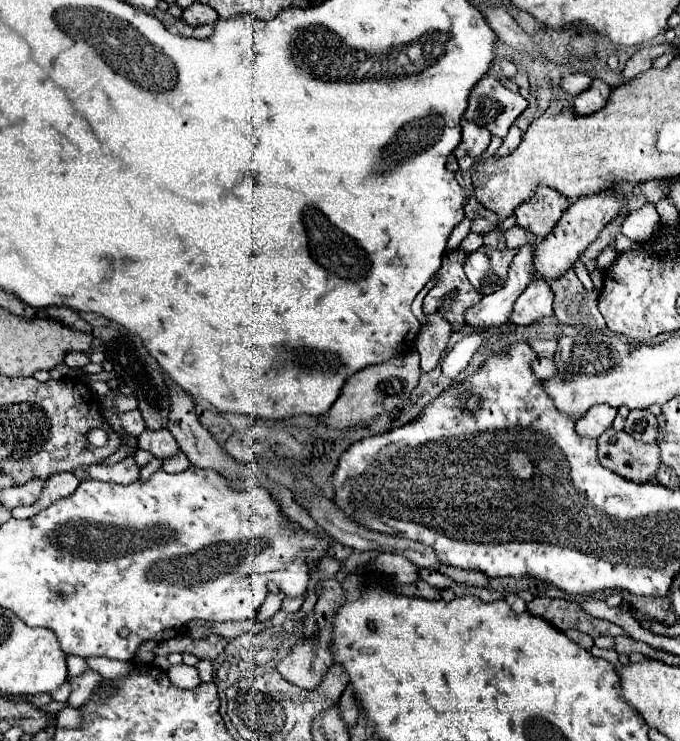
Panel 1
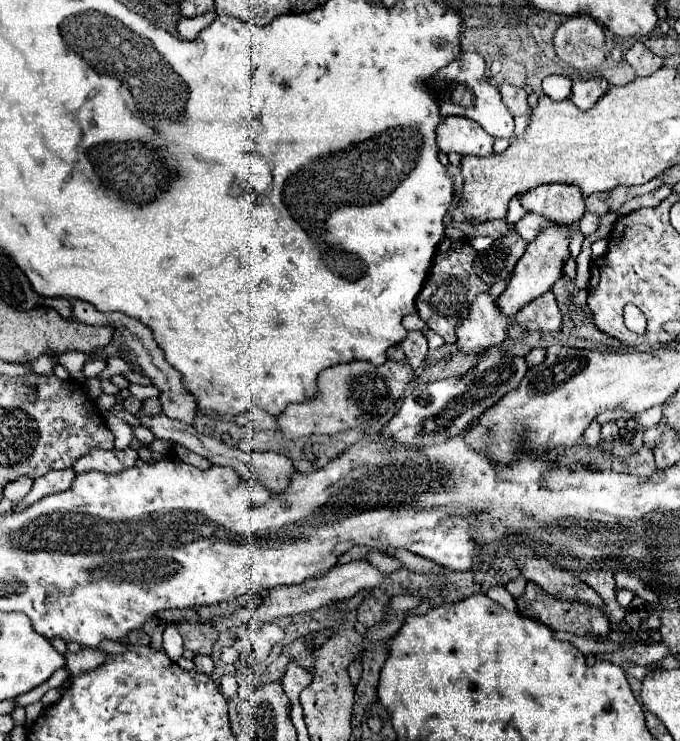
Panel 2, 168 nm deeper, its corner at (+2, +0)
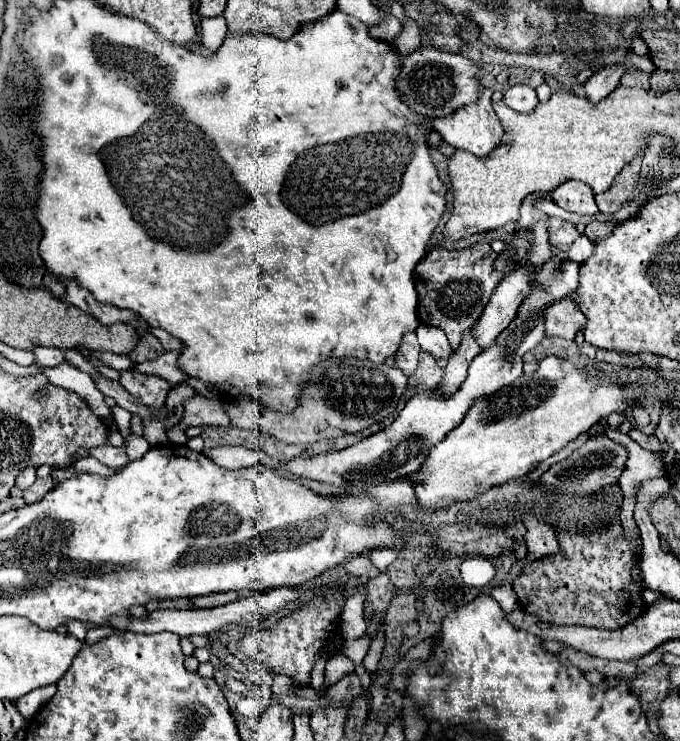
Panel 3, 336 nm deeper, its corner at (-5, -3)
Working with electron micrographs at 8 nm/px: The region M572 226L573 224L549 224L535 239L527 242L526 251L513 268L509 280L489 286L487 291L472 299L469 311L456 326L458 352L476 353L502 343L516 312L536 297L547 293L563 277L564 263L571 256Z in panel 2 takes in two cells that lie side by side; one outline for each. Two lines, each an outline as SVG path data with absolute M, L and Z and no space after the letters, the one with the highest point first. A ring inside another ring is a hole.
M549 224L535 239L527 242L526 251L513 268L504 293L497 299L497 306L503 315L513 318L516 312L521 311L521 307L547 293L563 277L564 263L571 256L572 226L573 224Z
M503 280L491 285L487 291L472 299L469 311L456 326L458 352L476 353L506 339L513 318L503 315L497 306L497 299L504 293L508 283L509 280Z

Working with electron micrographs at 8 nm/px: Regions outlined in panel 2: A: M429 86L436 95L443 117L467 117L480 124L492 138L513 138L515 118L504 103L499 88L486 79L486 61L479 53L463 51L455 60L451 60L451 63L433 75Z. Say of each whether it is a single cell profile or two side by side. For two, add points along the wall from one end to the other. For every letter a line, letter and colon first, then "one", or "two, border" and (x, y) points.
A: one

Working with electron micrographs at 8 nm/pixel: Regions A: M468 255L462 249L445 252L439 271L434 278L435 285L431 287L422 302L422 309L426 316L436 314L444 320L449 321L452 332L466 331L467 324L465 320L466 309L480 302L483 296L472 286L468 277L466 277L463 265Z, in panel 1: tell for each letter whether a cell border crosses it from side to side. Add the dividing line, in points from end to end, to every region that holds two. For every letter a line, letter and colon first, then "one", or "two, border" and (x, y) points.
A: one

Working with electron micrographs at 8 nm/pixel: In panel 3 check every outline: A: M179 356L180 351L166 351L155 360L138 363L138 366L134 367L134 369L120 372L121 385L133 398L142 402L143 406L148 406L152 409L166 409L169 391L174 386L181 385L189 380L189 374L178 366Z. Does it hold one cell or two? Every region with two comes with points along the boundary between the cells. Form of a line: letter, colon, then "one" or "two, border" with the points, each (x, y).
A: two, border (134, 370), (143, 373), (159, 374), (174, 385)

